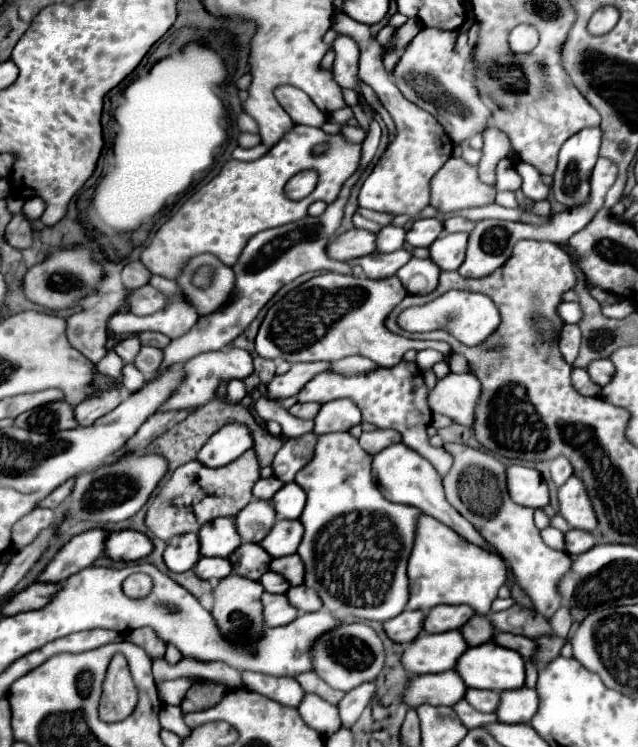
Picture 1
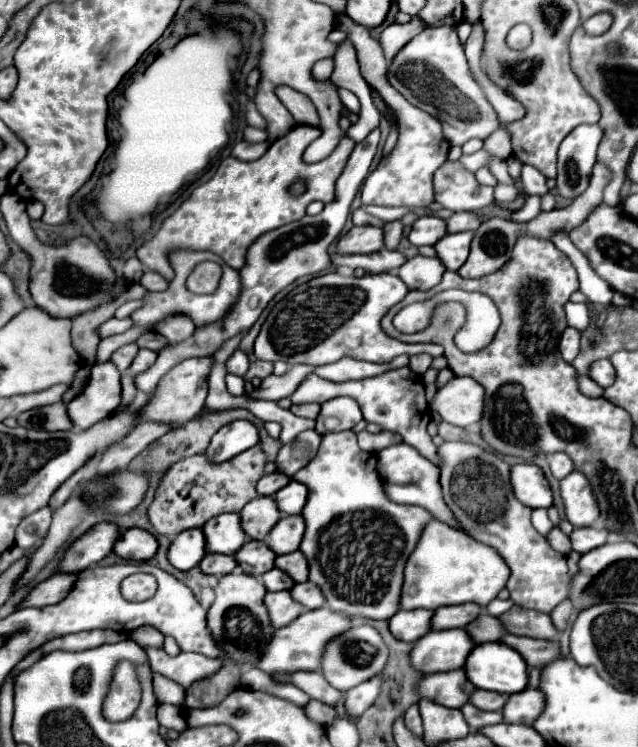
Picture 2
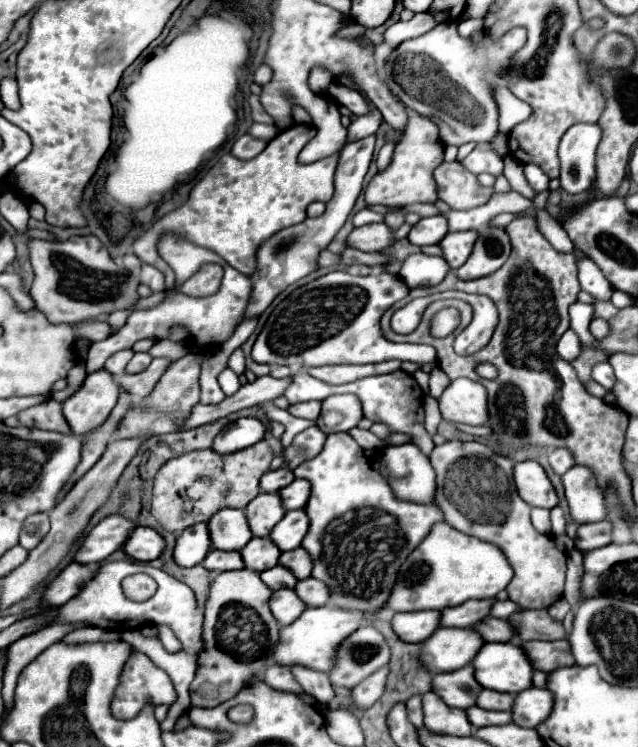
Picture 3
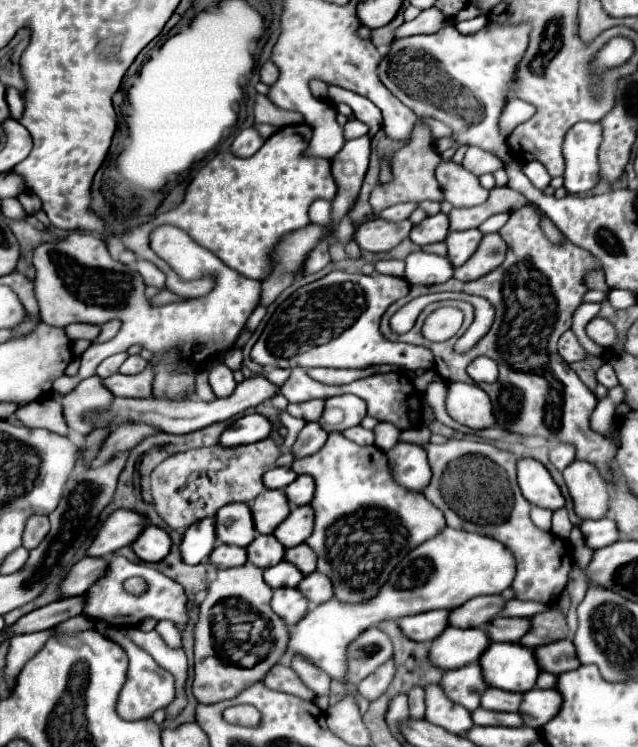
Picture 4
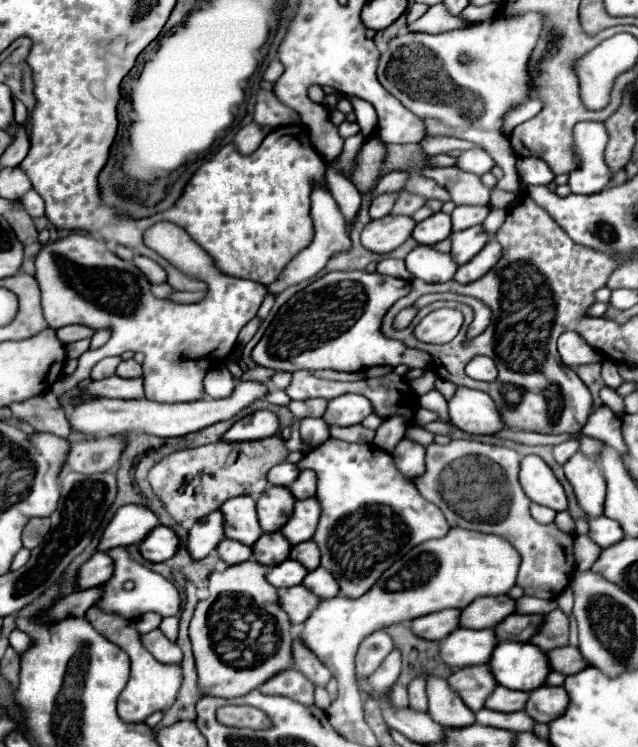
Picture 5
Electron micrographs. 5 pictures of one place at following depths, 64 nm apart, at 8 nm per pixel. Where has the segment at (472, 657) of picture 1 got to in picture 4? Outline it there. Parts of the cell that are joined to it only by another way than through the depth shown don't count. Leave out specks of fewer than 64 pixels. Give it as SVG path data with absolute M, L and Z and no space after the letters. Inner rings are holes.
M492 642L480 656L480 668L490 688L502 688L508 692L528 692L536 686L540 668L534 652L518 642Z

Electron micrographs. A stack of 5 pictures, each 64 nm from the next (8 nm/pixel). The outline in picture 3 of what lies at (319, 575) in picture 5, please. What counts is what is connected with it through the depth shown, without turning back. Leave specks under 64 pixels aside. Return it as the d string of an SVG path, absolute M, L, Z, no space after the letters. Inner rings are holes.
M306 578L300 580L294 588L294 592L298 594L298 598L306 604L306 606L324 606L328 602L328 588L326 584L322 584L316 578Z

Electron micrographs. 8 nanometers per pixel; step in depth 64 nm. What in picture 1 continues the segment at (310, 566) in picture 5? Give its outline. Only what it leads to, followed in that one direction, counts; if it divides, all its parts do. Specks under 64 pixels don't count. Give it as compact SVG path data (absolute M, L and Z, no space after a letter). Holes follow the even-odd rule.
M298 554L276 558L270 562L270 570L284 576L290 586L300 586L304 582L304 564Z

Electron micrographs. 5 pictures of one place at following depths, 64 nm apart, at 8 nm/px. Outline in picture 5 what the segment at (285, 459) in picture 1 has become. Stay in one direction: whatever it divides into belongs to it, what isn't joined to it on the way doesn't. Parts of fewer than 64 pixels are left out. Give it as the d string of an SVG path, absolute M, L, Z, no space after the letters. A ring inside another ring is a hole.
M304 418L304 420L300 420L300 434L302 434L302 440L308 444L310 450L318 448L320 444L324 444L330 438L328 424L322 418Z

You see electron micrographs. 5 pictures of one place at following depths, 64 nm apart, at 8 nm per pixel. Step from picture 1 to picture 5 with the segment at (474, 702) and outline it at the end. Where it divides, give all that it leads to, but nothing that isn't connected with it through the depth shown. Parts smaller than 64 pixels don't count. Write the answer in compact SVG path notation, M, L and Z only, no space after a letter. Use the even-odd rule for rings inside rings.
M496 686L484 706L490 710L498 710L498 712L518 712L524 708L526 700L528 700L528 692L518 692L518 690Z

